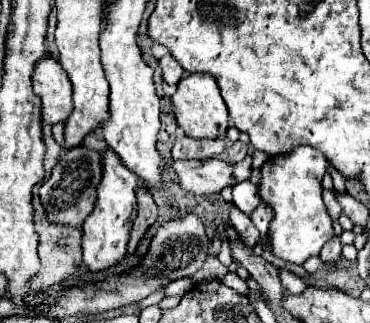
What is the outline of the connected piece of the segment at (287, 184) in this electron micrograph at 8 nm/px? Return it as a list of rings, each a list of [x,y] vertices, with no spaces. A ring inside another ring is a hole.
[[[297,146],[289,154],[271,156],[261,168],[261,198],[273,208],[273,220],[269,226],[269,240],[273,254],[293,262],[303,264],[309,256],[319,256],[321,248],[329,238],[333,238],[333,222],[325,212],[321,200],[321,178],[327,172],[325,156],[311,146]]]

